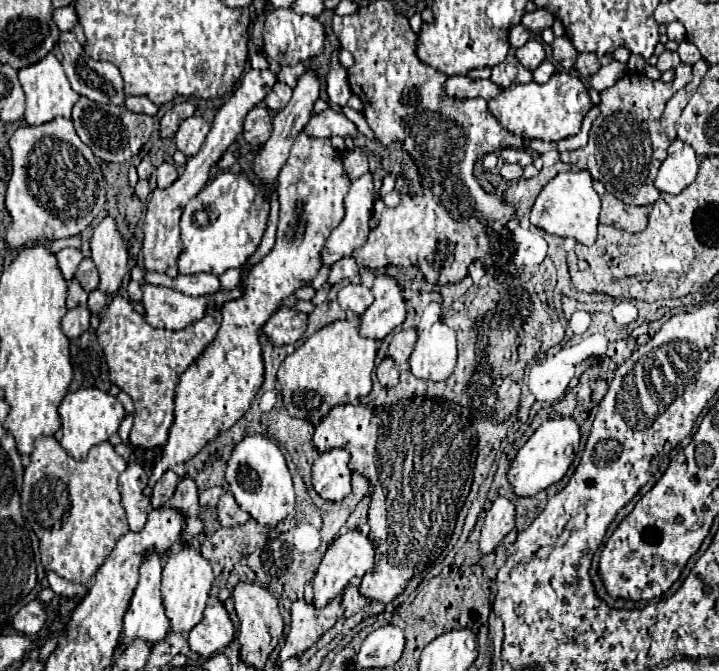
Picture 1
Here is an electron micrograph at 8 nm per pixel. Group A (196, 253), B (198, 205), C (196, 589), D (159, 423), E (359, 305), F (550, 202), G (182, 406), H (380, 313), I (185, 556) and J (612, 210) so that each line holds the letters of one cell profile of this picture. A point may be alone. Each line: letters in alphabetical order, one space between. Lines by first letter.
A B
C I
D
E
F
G
H
J

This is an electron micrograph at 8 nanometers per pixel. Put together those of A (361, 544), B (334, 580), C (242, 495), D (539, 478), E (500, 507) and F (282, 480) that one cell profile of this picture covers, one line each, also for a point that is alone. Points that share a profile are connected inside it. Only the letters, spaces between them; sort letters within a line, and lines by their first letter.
A B
C F
D
E

